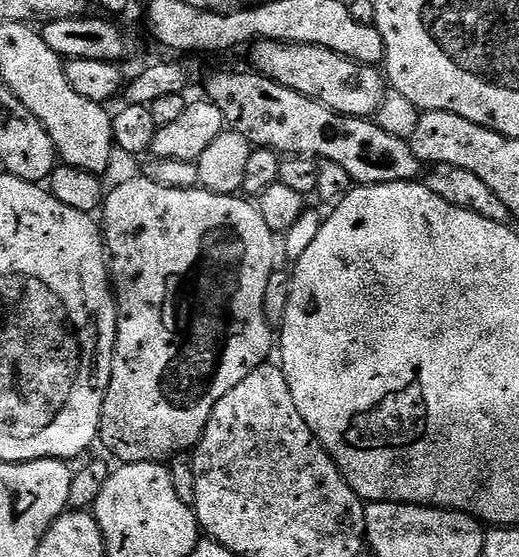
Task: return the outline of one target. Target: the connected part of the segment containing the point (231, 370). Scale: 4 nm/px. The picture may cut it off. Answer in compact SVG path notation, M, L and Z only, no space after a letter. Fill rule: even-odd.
M137 177L119 183L106 192L101 208L101 230L103 242L107 248L109 274L115 293L115 305L119 308L119 324L115 334L115 356L113 357L113 373L109 381L109 389L105 393L105 405L101 409L101 425L99 439L123 463L150 463L167 461L176 454L187 453L194 448L203 436L205 425L221 397L229 393L229 389L237 389L253 369L263 366L273 355L273 323L266 319L265 287L269 277L274 273L273 251L276 232L265 225L265 217L261 217L258 206L254 202L240 197L238 194L222 195L204 189L202 186L170 187L159 184L156 180Z

